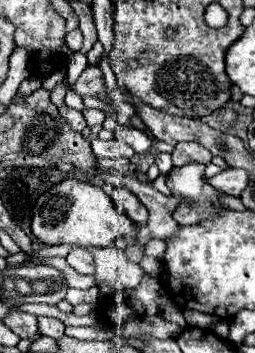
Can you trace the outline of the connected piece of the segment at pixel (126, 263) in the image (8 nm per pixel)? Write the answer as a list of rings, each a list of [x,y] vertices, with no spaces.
[[[115,247],[91,249],[95,257],[95,281],[99,287],[113,285],[117,291],[137,289],[143,279],[143,269],[127,259],[125,253],[119,253]]]

